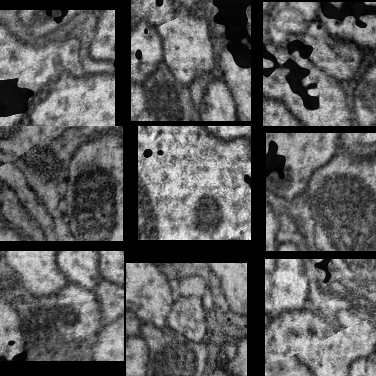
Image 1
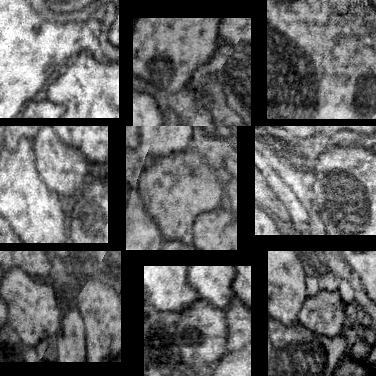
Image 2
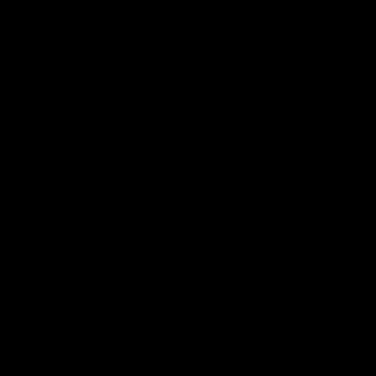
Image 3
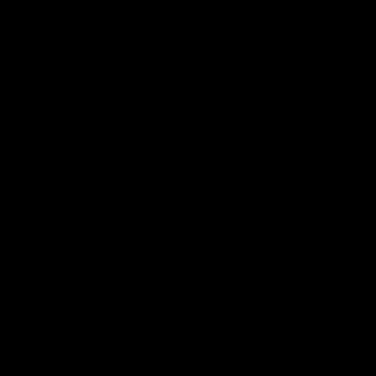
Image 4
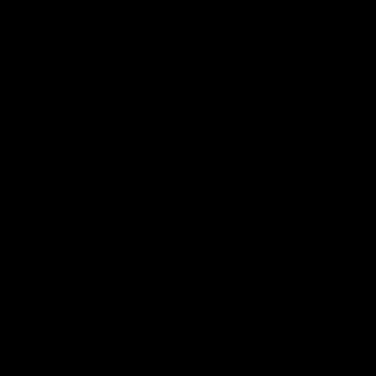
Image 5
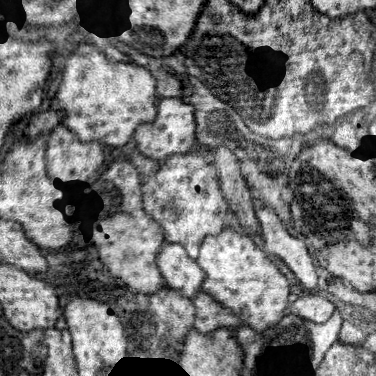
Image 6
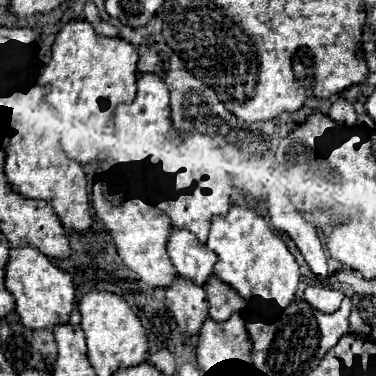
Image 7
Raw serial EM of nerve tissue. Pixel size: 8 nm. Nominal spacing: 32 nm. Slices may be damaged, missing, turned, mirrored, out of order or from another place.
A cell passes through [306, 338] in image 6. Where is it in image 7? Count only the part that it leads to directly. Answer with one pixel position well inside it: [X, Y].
[284, 350]

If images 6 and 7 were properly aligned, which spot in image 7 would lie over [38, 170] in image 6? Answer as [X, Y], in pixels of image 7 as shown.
[50, 144]

